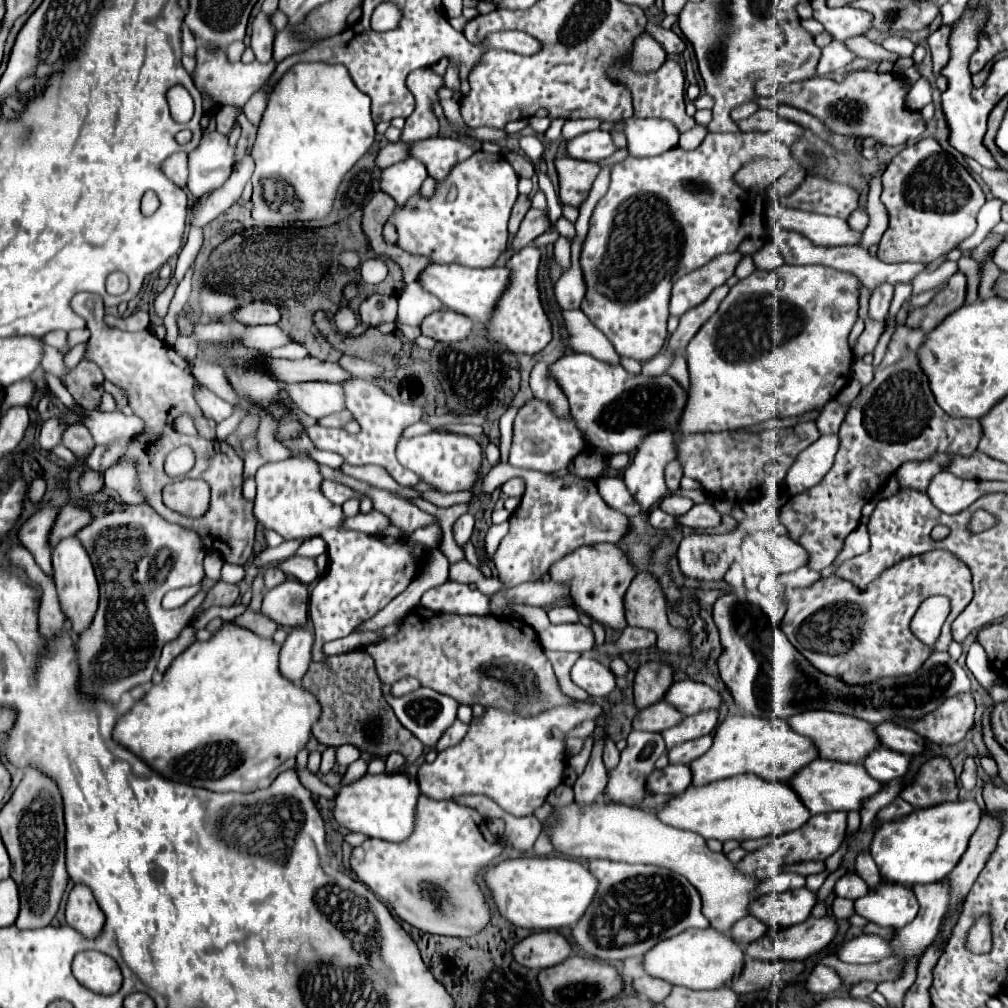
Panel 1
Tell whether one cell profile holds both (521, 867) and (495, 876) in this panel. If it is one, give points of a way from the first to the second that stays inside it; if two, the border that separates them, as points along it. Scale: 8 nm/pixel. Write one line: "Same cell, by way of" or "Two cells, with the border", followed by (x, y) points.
Same cell, by way of (508, 869)

